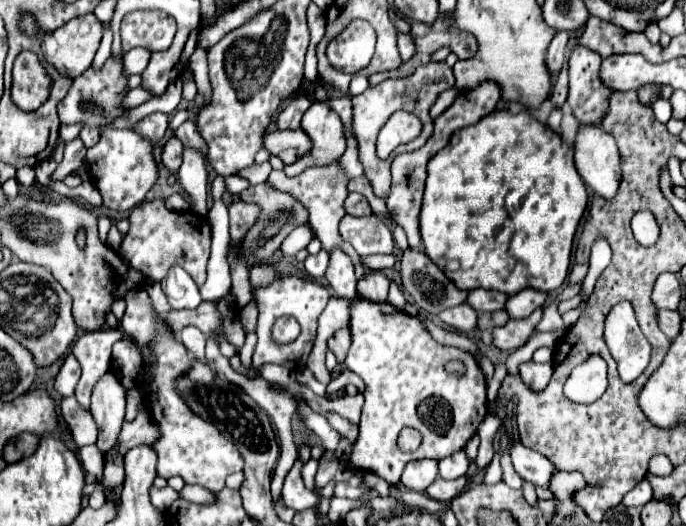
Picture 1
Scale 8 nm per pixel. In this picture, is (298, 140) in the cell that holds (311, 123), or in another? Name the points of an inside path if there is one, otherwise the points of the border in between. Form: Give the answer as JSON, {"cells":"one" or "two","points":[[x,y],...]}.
{"cells":"two","points":[[285,166],[300,160],[312,148],[312,140],[300,128]]}

